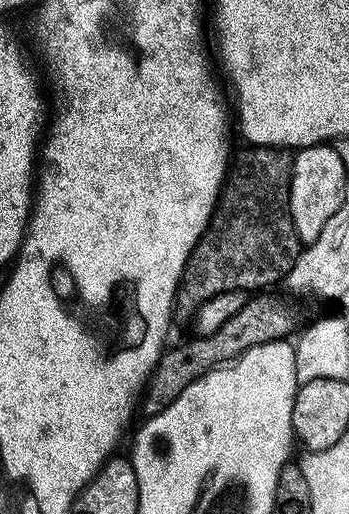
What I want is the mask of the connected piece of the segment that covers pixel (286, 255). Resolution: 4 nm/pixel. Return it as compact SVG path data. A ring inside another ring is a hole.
M253 145L243 147L234 154L229 165L223 192L211 222L193 247L183 277L179 280L177 313L188 319L194 318L199 308L214 296L231 291L263 291L266 285L275 285L286 278L287 273L297 263L301 242L293 227L293 215L289 211L289 191L295 162L292 150L280 149L277 145Z

